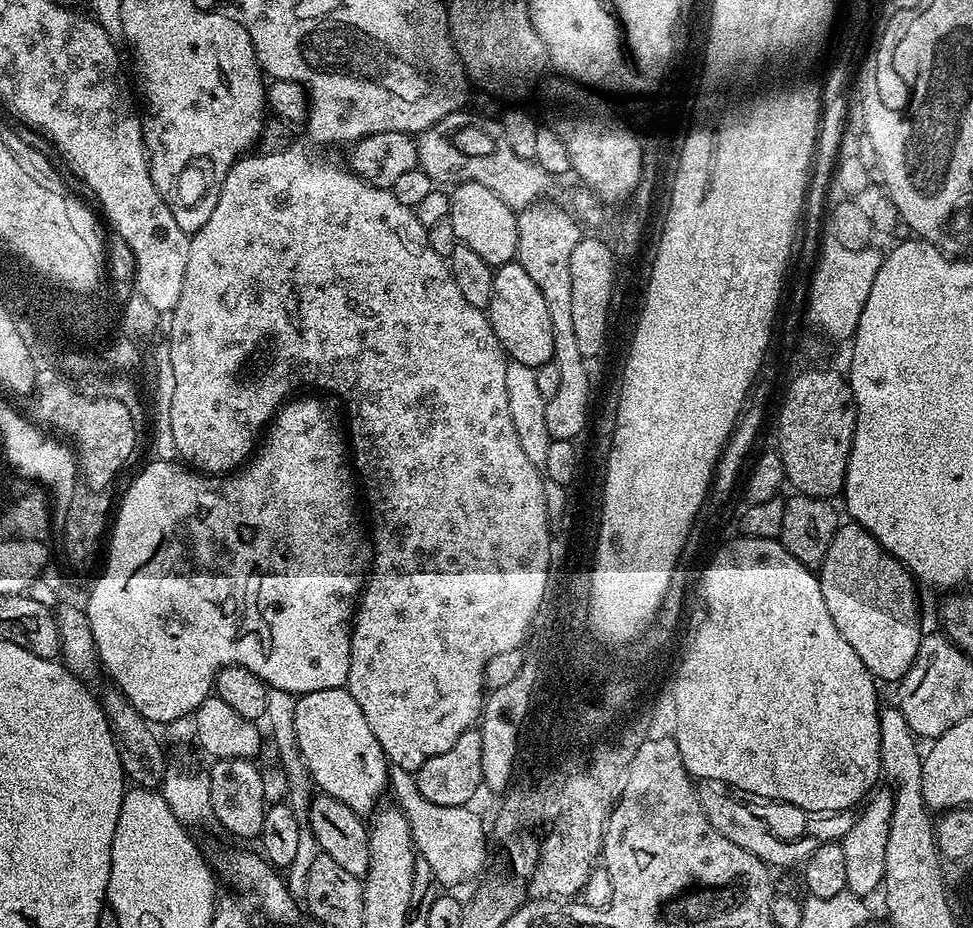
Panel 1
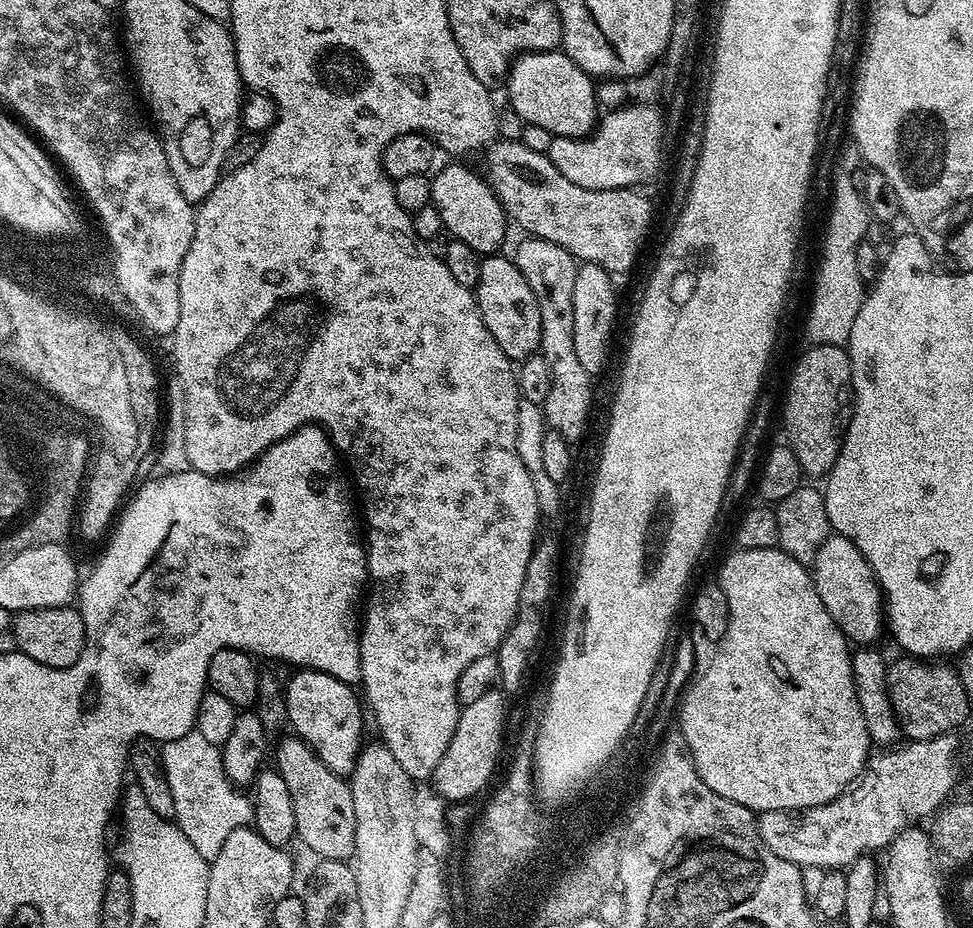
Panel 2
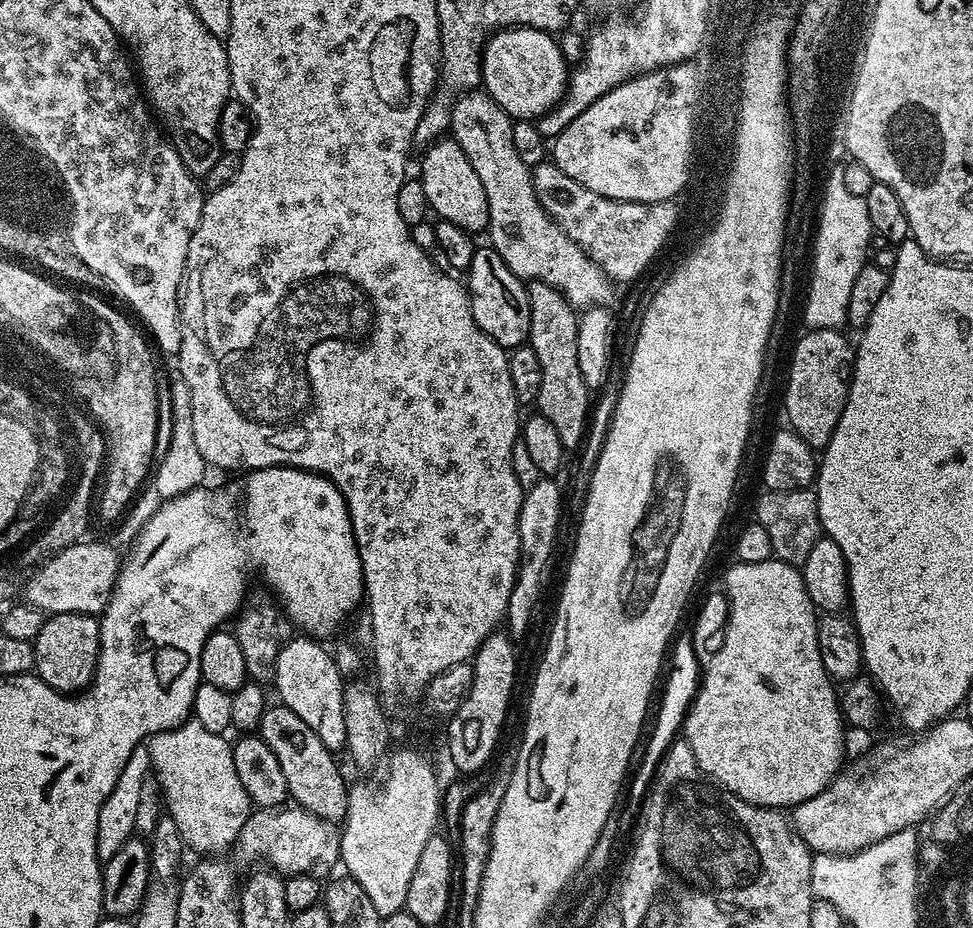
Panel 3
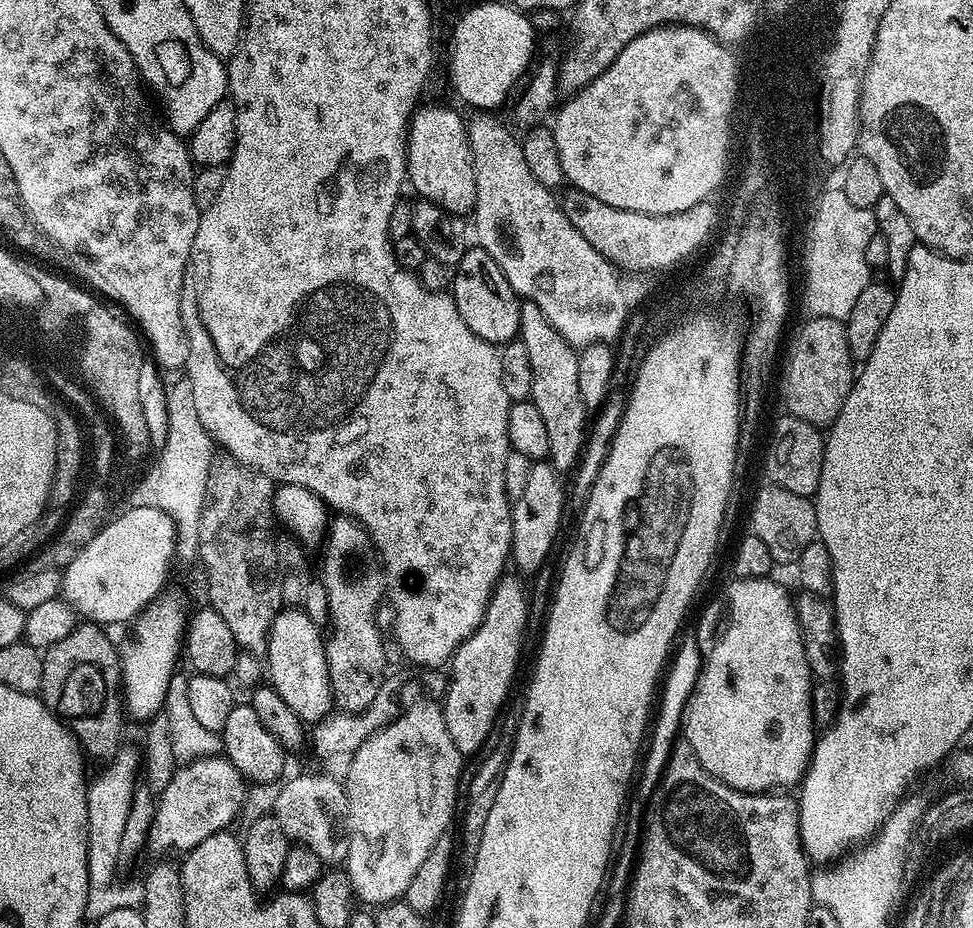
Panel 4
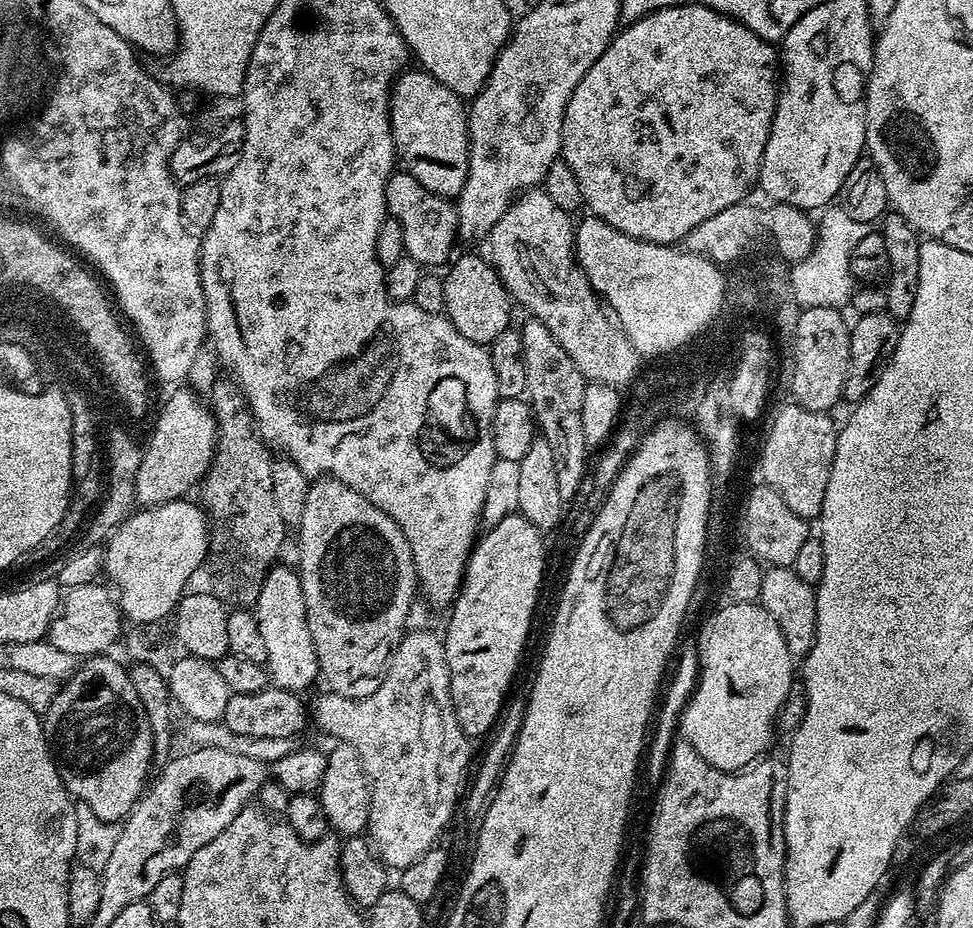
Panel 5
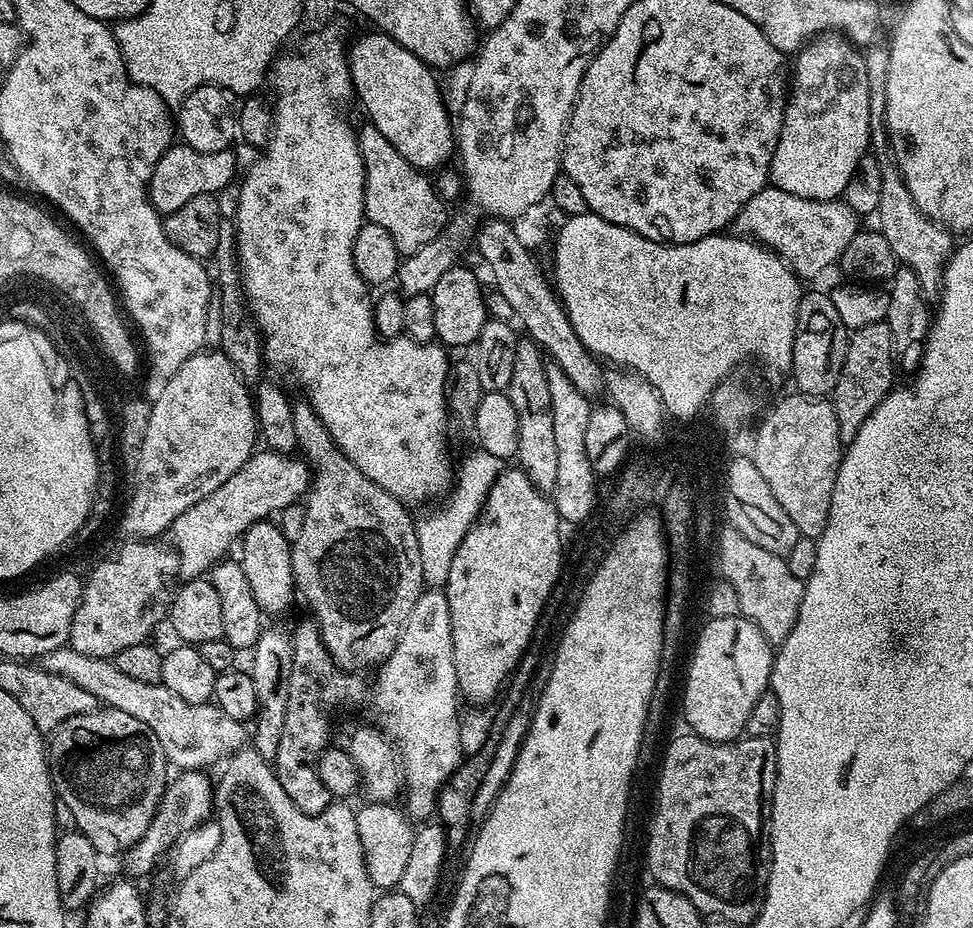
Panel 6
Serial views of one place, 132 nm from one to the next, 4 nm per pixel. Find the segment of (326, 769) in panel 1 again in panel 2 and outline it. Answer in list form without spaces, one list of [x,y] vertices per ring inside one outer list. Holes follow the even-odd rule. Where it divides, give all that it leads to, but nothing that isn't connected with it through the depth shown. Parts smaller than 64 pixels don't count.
[[[313,668],[293,671],[282,695],[288,711],[288,722],[291,731],[315,750],[318,758],[334,770],[334,774],[347,777],[356,764],[360,754],[362,739],[360,731],[364,728],[364,720],[360,717],[362,704],[354,693],[353,685],[344,684],[325,672]]]

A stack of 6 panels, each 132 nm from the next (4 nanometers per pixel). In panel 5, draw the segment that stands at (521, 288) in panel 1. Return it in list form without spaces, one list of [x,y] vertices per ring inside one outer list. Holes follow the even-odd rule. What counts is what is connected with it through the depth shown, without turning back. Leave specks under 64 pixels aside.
[[[457,255],[451,261],[448,274],[443,277],[445,286],[444,312],[458,332],[476,344],[491,346],[494,338],[513,323],[514,300],[499,274],[487,259],[480,256]],[[452,268],[452,269],[451,269]]]

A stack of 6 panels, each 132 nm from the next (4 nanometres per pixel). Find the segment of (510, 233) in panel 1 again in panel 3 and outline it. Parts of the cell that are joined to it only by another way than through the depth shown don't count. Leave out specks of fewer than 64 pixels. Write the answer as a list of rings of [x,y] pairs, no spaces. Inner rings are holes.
[[[441,138],[427,146],[423,154],[425,156],[420,162],[418,178],[422,182],[422,190],[426,190],[429,209],[439,219],[446,222],[454,222],[454,226],[462,226],[467,232],[479,234],[481,231],[483,233],[488,227],[486,190],[482,186],[482,181],[478,179],[478,170],[474,170],[470,158],[466,158],[466,154],[459,142],[454,138]]]

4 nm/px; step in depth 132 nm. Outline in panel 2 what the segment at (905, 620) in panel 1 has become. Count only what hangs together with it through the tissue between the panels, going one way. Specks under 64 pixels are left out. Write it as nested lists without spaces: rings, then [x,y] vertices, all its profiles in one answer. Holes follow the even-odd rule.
[[[829,535],[827,542],[812,559],[810,575],[818,598],[822,598],[822,606],[826,606],[826,614],[834,618],[845,637],[856,646],[875,645],[880,631],[885,631],[886,613],[876,575],[870,570],[866,558],[862,558],[854,542],[850,542],[845,536]]]

